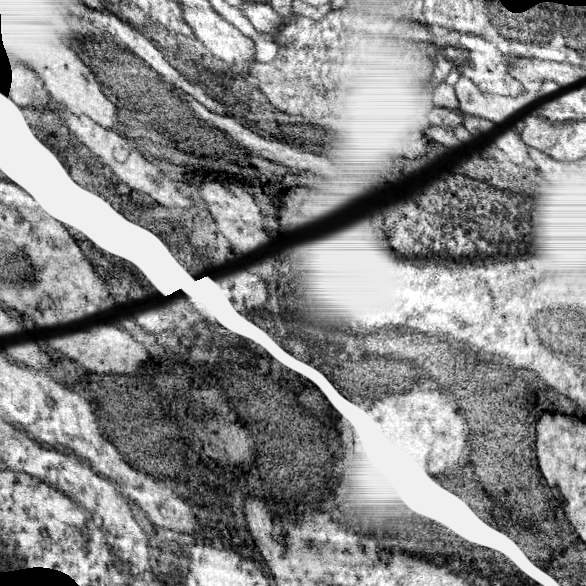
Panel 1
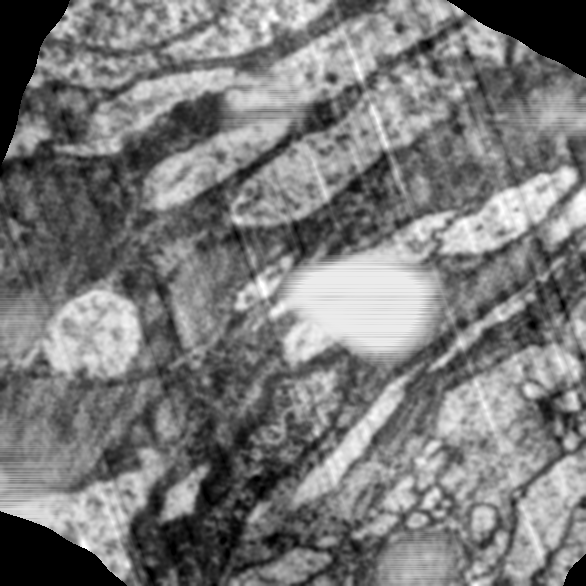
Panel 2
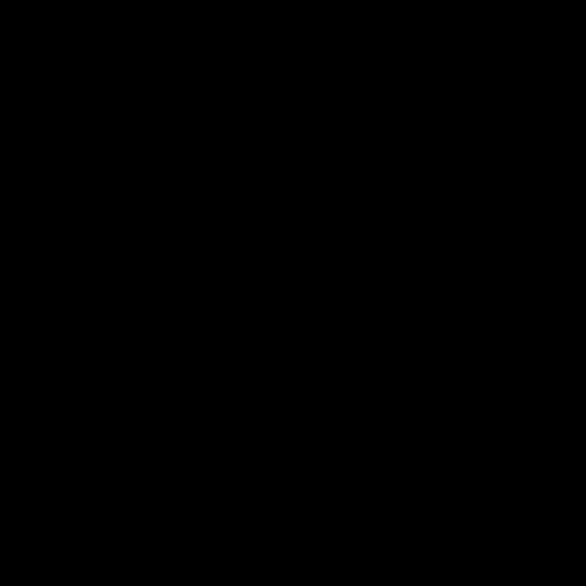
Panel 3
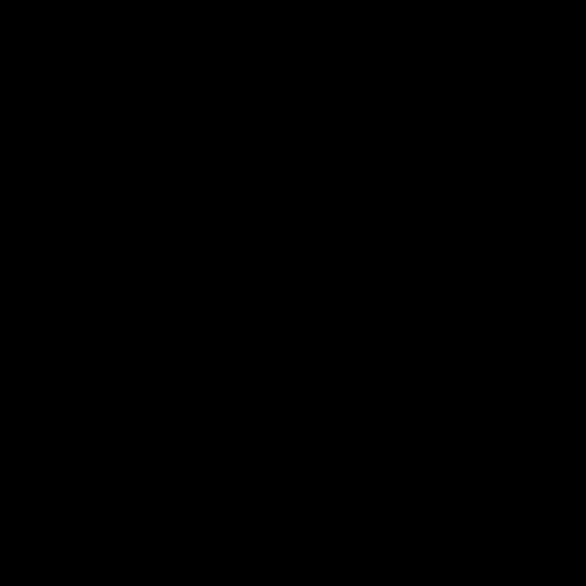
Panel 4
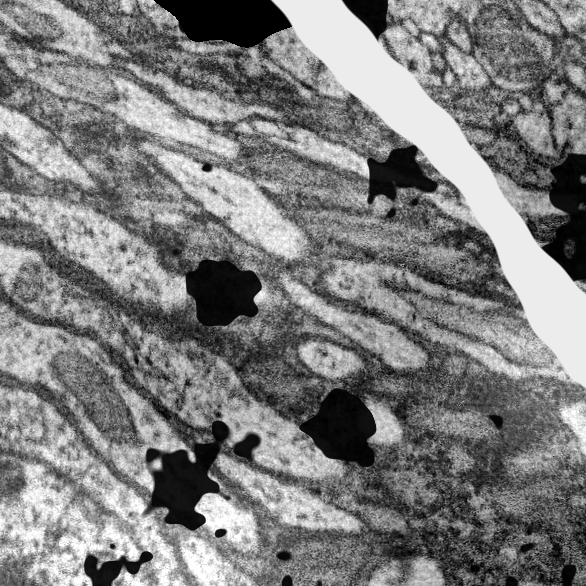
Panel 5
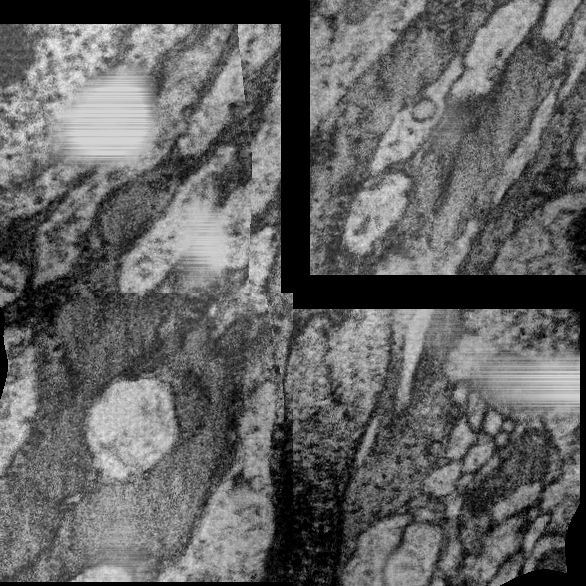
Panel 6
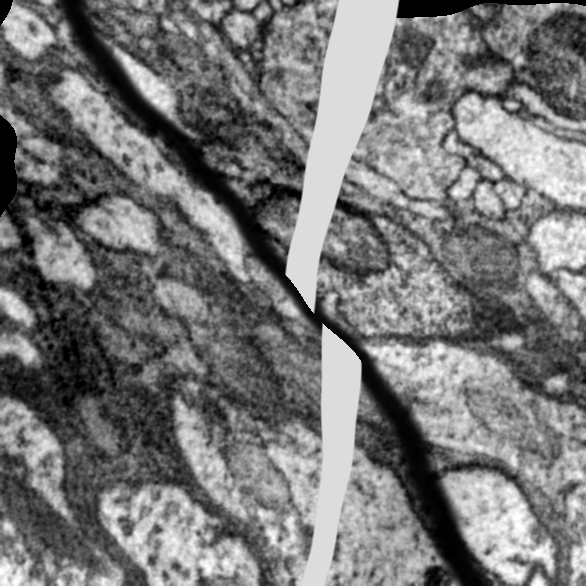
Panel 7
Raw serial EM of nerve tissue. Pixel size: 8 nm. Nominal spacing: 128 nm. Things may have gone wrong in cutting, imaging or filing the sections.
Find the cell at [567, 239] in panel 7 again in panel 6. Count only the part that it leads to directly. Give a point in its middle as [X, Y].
[407, 570]

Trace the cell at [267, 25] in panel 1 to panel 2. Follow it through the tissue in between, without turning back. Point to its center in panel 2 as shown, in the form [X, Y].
[569, 402]

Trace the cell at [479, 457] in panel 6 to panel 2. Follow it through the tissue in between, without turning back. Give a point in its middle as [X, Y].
[415, 520]

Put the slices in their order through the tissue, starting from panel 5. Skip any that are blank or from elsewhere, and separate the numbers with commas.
5, 2, 6, 1, 7

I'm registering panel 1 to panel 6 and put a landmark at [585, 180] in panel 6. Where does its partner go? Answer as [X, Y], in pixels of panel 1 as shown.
[226, 31]

